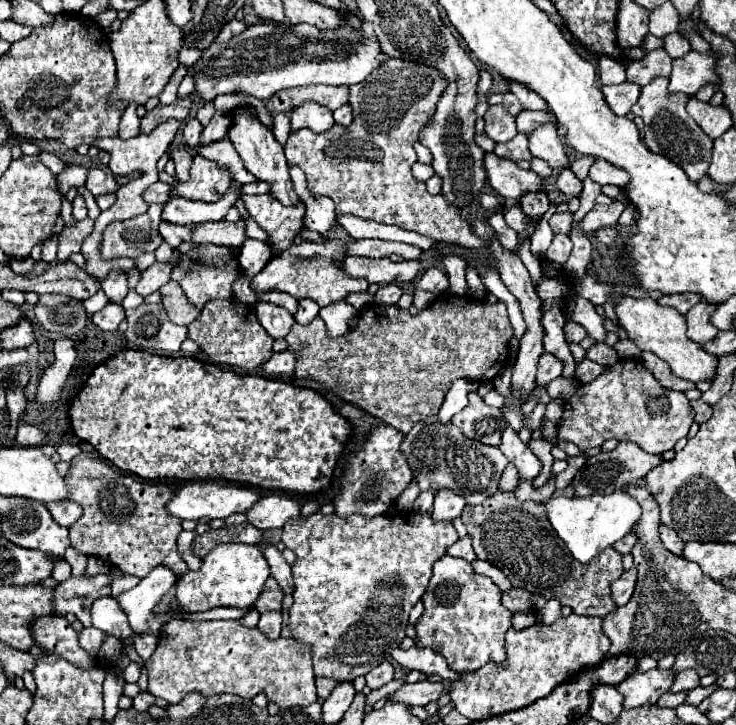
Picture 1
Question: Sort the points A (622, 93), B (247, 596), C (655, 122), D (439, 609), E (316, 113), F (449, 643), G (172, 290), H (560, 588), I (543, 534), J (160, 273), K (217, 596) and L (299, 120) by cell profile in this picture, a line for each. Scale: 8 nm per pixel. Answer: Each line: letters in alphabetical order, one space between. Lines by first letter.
A
B K
C
D F
E L
G
H I
J

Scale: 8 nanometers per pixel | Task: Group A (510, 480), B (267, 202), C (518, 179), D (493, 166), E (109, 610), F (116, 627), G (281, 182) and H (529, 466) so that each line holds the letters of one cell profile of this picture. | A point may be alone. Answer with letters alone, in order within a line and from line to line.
A
B
C D
E F
G
H

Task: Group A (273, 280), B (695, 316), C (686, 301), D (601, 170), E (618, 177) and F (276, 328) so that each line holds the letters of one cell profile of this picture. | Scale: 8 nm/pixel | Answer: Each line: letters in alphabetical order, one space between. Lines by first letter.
A
B
C
D E
F

